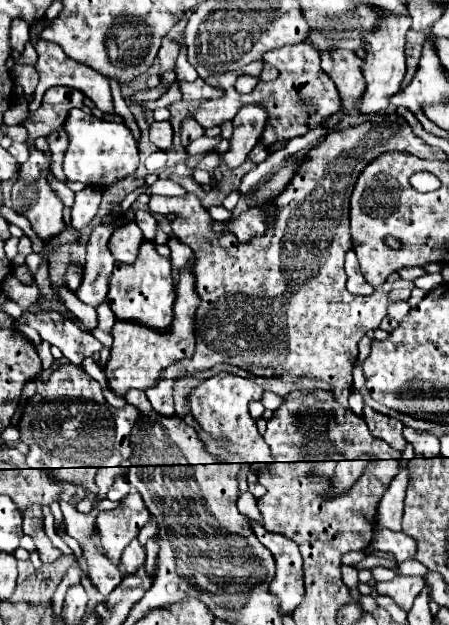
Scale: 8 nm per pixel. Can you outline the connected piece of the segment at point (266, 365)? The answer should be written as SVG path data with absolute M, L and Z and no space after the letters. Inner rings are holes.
M377 116L359 126L331 132L323 138L323 142L305 150L305 158L297 168L297 174L293 174L293 178L289 180L289 186L285 186L285 190L277 198L261 204L275 206L273 222L267 226L265 234L259 234L247 244L241 244L229 232L223 236L213 234L213 220L195 194L185 194L177 198L151 196L149 210L175 212L177 220L171 224L173 234L181 244L187 244L195 252L191 270L195 276L195 290L201 302L197 306L193 326L197 338L195 354L191 360L187 360L189 364L185 364L185 370L191 372L191 376L193 372L203 372L219 364L229 364L247 370L251 376L275 376L283 382L317 378L329 382L335 400L345 404L345 398L349 396L353 384L351 370L357 362L357 342L369 330L379 328L381 320L387 316L389 302L407 301L411 293L408 289L395 289L389 294L375 290L370 296L356 296L347 292L343 258L345 252L353 248L349 234L349 194L353 192L353 182L357 182L357 174L361 174L361 170L365 170L365 166L373 162L373 158L389 150L403 150L413 156L433 160L433 148L429 148L429 144L425 144L415 134L407 132L409 126L405 122L399 124L397 116L389 116L389 120L391 122L385 122ZM385 126L391 128L393 134L381 134L381 128ZM401 126L405 126L407 134L395 134L395 130L399 130ZM313 230L323 230L323 238L319 240L317 234L315 238L313 234L309 236L309 232Z

